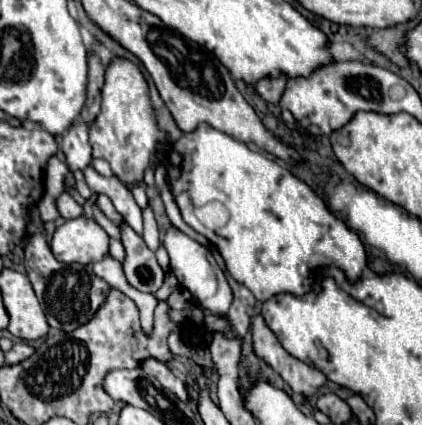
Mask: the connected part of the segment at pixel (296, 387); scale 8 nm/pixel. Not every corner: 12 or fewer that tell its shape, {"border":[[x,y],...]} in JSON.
{"border":[[260,314],[252,318],[254,354],[296,394],[326,382],[320,370],[292,358]]}

